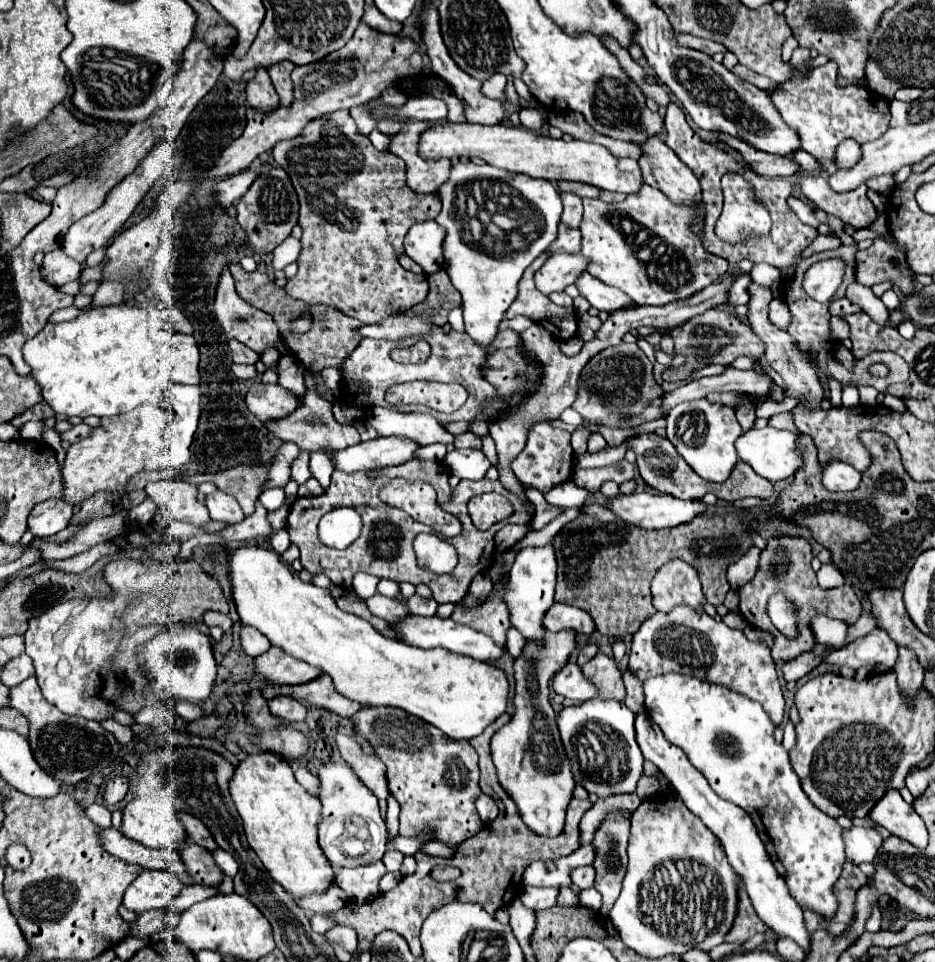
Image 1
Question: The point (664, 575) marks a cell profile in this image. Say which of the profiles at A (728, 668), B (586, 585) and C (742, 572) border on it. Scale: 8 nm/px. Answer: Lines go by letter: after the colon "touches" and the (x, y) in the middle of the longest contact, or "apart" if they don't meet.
A: touches (679, 605)
B: touches (666, 563)
C: apart

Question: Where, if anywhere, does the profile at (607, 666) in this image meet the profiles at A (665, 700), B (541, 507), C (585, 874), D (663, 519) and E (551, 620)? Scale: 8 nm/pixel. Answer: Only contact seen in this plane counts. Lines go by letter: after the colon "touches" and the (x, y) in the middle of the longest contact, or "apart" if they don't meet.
A: apart
B: apart
C: apart
D: apart
E: apart

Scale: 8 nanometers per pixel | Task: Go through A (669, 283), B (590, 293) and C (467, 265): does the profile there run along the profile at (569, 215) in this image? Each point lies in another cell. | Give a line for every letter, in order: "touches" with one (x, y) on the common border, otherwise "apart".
A: touches (582, 214)
B: apart
C: touches (562, 206)

